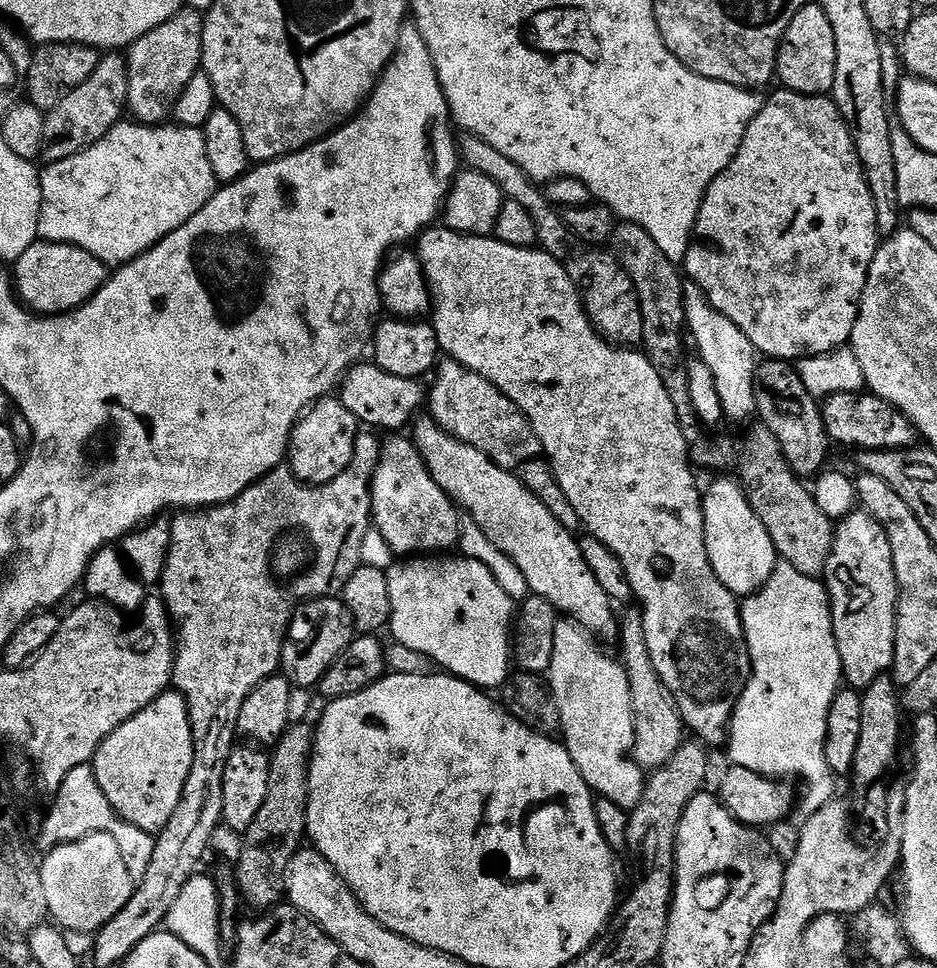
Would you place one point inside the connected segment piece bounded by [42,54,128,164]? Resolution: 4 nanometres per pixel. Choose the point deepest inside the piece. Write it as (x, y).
(86, 113)

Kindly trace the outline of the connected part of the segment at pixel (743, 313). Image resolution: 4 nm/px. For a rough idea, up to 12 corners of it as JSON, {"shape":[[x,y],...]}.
{"shape":[[828,96],[765,99],[682,259],[761,357],[851,341],[882,237]]}

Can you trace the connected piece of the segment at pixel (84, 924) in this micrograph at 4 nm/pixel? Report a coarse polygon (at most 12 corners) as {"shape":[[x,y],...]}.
{"shape":[[110,834],[47,849],[48,915],[95,934],[134,877]]}

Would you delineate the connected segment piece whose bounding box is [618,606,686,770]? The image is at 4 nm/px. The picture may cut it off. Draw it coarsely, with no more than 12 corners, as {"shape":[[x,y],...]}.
{"shape":[[639,607],[618,624],[630,682],[632,757],[662,767],[686,729],[650,650]]}

